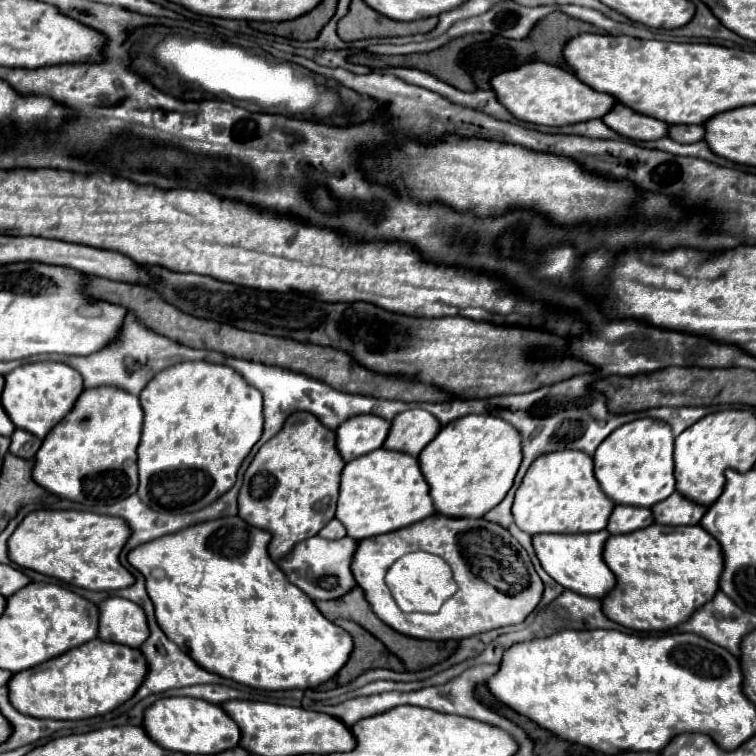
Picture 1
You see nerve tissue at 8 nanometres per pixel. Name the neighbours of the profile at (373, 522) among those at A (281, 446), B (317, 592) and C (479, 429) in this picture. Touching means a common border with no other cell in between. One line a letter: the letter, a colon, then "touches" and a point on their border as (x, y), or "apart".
A: touches (338, 490)
B: touches (352, 538)
C: touches (427, 483)

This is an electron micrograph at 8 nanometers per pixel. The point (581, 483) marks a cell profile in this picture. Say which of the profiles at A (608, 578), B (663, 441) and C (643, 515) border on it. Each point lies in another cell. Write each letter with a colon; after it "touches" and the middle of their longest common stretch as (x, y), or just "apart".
A: touches (569, 533)
B: touches (599, 484)
C: touches (609, 516)

